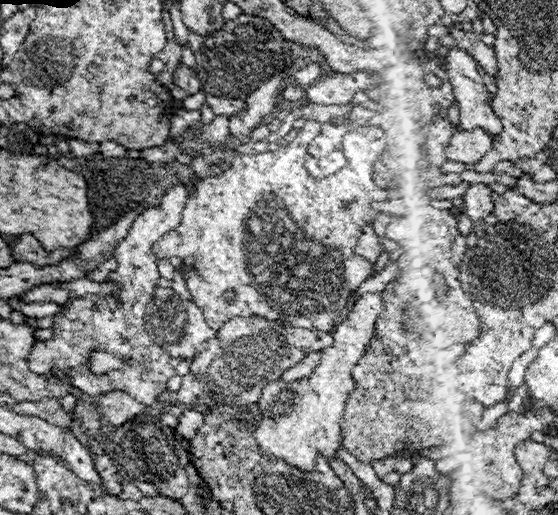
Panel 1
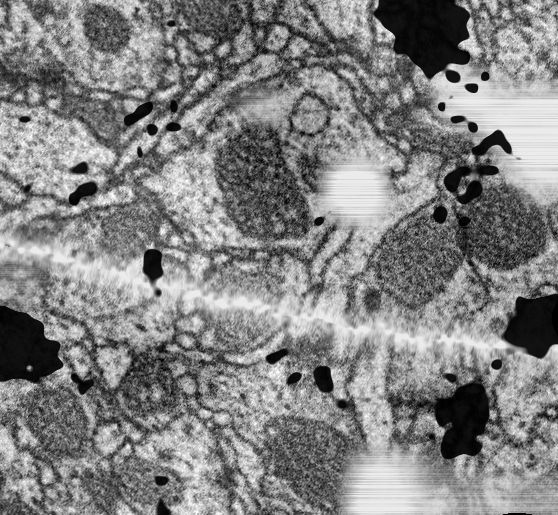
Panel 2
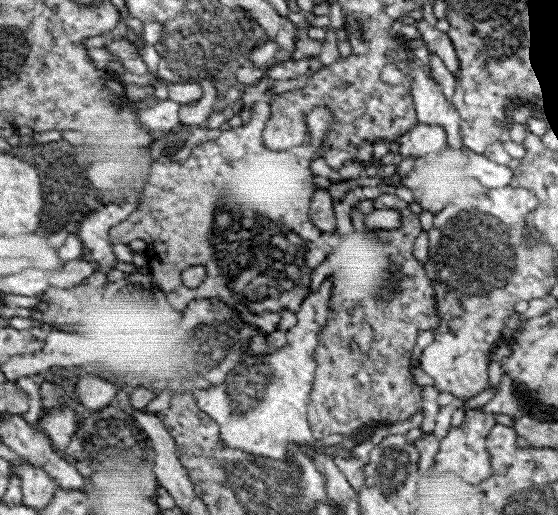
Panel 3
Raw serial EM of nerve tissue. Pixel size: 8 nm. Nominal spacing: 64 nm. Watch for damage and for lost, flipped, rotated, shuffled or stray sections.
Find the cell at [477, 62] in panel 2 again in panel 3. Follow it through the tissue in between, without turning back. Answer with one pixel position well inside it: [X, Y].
[431, 108]

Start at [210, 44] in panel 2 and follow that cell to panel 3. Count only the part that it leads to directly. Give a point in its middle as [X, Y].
[182, 94]

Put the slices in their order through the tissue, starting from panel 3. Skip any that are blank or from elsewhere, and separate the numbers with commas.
3, 1, 2

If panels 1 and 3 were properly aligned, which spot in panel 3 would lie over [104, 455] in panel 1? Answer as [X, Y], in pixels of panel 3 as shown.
[72, 442]

